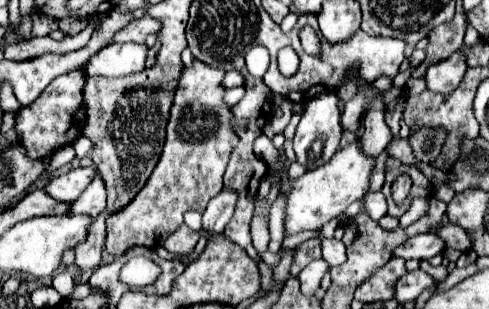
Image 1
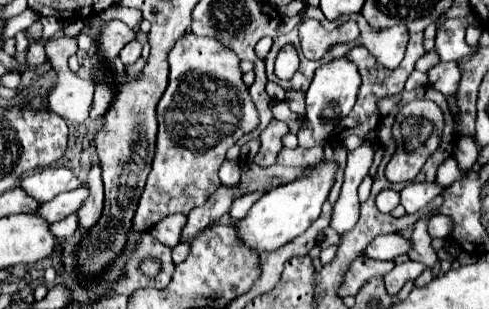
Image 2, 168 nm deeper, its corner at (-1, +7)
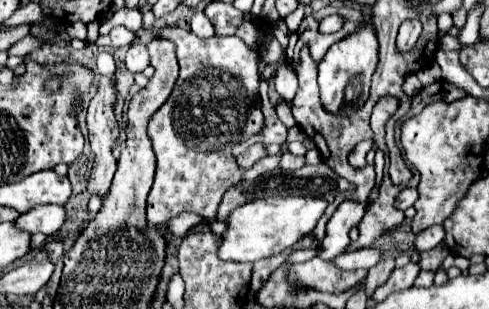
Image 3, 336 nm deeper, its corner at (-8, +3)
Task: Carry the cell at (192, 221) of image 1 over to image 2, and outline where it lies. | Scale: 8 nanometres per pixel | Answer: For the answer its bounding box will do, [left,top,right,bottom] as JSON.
[151,213,187,248]

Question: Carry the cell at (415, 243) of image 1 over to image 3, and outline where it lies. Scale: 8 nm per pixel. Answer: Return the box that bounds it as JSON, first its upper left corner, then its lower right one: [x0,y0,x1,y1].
[332,249,380,269]

